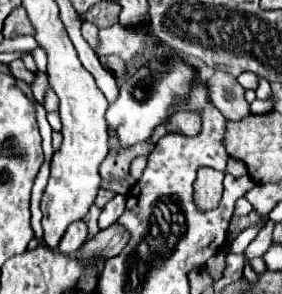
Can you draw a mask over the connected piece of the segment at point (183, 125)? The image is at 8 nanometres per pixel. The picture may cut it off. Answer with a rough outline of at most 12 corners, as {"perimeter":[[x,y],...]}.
{"perimeter":[[181,111],[159,125],[147,141],[154,145],[166,133],[197,135],[201,115]]}

